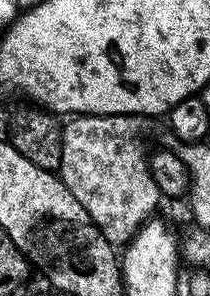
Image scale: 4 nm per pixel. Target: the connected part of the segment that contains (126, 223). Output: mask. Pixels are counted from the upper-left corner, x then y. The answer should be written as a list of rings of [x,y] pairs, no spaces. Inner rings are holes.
[[[75,115],[62,129],[61,179],[113,245],[129,243],[160,202],[142,144],[142,123],[140,115]]]

